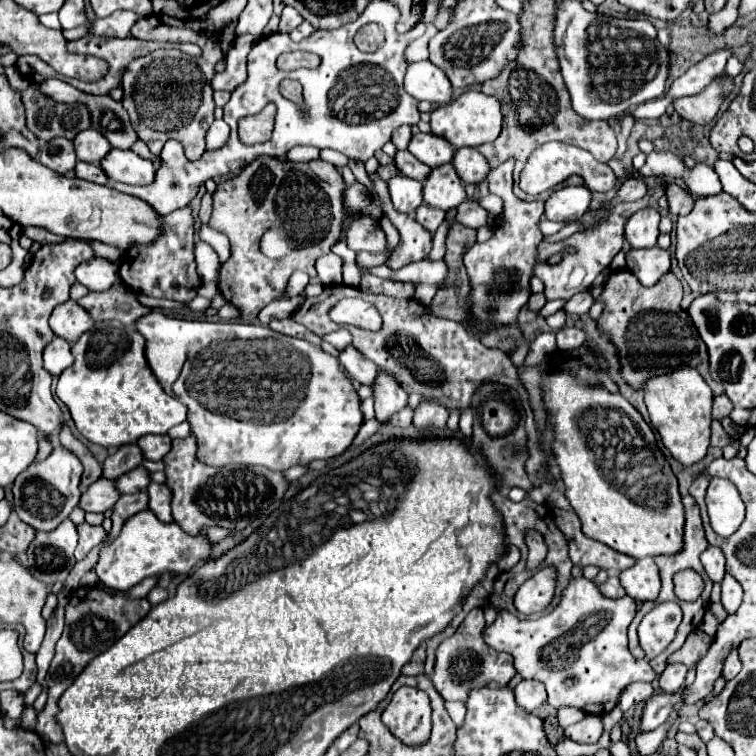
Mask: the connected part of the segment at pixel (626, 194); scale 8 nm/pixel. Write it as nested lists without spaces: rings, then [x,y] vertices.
[[[632,177],[624,185],[620,185],[616,197],[612,199],[614,203],[618,201],[638,201],[646,195],[646,181],[642,177]]]

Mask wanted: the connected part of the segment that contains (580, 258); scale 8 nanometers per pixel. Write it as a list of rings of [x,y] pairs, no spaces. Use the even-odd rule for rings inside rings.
[[[610,215],[610,219],[604,221],[600,227],[588,229],[588,231],[582,231],[582,233],[574,233],[572,237],[568,237],[562,243],[546,243],[546,241],[542,241],[542,245],[538,245],[538,259],[540,259],[540,263],[534,265],[534,275],[538,279],[542,279],[542,283],[544,283],[544,297],[548,301],[552,301],[552,299],[570,299],[572,295],[576,295],[580,291],[588,291],[592,281],[598,277],[598,273],[602,269],[606,269],[610,265],[610,261],[614,259],[614,255],[622,249],[624,221],[626,219],[622,215]],[[568,245],[576,247],[574,255],[564,257],[556,265],[548,265],[546,263],[546,259],[552,253],[556,253],[556,251],[560,251],[562,247],[568,247]]]

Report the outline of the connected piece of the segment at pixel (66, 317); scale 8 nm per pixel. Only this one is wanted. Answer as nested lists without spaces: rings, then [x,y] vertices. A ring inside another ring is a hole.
[[[66,301],[62,305],[58,305],[54,311],[52,311],[52,317],[50,317],[50,327],[52,331],[66,339],[68,343],[76,343],[80,339],[80,335],[90,329],[92,319],[90,315],[76,305],[76,301]]]

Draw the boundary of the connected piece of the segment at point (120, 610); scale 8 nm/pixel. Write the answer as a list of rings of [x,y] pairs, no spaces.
[[[80,587],[74,591],[66,605],[66,627],[62,637],[56,643],[56,655],[50,663],[46,683],[48,683],[48,703],[38,713],[36,733],[44,737],[48,743],[62,743],[62,729],[56,723],[58,713],[58,697],[68,689],[68,685],[82,673],[82,669],[92,661],[96,655],[104,653],[108,647],[112,647],[130,627],[134,627],[142,617],[148,615],[150,603],[146,599],[126,599],[124,593],[114,593],[112,589],[100,591],[98,587]]]

